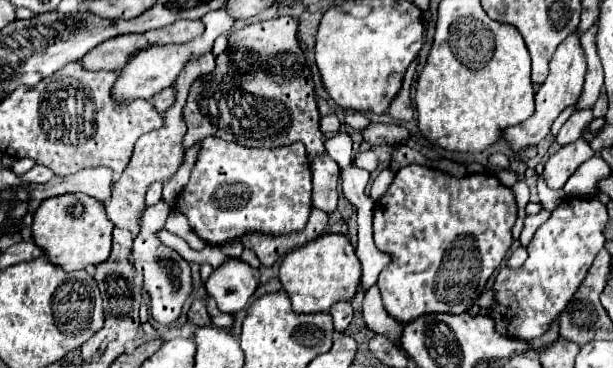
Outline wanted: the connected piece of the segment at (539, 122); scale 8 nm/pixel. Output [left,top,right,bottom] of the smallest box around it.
[503,34,587,156]

